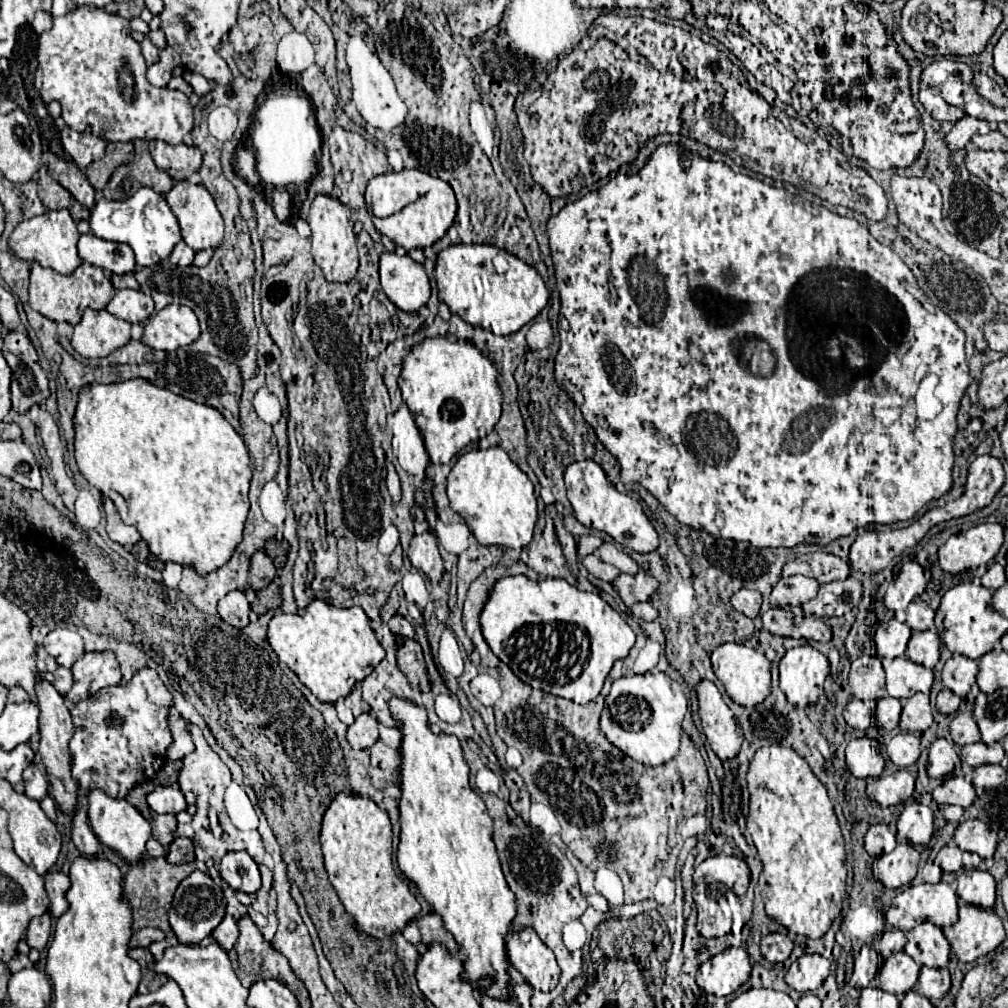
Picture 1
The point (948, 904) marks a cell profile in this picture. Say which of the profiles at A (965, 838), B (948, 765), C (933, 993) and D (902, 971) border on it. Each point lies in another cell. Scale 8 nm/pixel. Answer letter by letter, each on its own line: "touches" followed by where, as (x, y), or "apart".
A: apart
B: apart
C: apart
D: apart

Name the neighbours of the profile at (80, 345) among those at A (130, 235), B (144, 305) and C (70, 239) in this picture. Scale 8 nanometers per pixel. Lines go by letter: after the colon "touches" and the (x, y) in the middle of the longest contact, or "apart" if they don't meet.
A: apart
B: touches (118, 317)
C: apart

